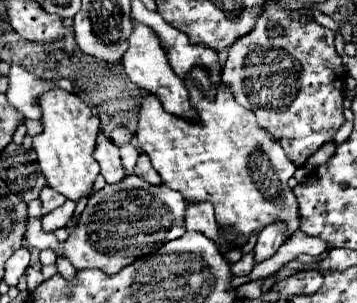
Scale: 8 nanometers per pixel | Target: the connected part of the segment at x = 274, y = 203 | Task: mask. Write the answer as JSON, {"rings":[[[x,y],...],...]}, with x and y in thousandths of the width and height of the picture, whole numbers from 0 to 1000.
{"rings":[[[532,264],[515,271],[538,350],[560,383],[555,403],[465,376],[448,330],[426,310],[398,323],[381,455],[392,488],[420,515],[431,561],[454,601],[499,627],[521,667],[588,667],[605,693],[611,746],[639,759],[639,792],[661,818],[672,785],[695,799],[706,772],[762,733],[796,733],[807,746],[807,792],[840,752],[835,667],[807,614],[829,548],[801,521],[796,488],[723,422],[711,376],[667,350],[639,290],[611,284],[611,317],[588,337]]]}

